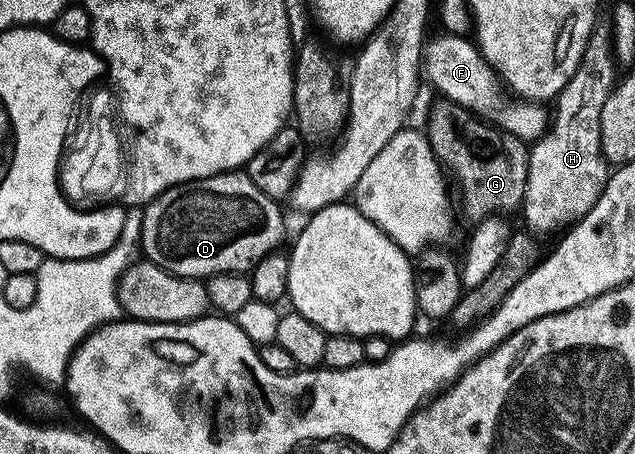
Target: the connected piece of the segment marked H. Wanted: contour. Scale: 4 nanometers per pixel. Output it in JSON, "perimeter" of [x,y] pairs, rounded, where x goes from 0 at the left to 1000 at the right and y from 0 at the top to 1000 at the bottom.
{"perimeter":[[[939,64],[910,159],[904,159],[904,176],[874,218],[876,251],[872,242],[863,286],[836,324],[835,396],[822,474],[831,496],[827,500],[846,520],[880,518],[906,498],[948,441],[948,423],[954,423],[961,368],[948,335],[948,242],[973,178],[970,145],[965,68]]]}

